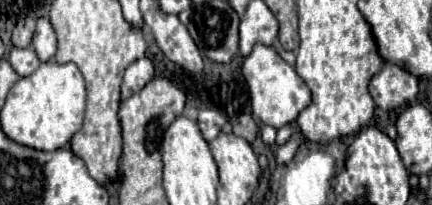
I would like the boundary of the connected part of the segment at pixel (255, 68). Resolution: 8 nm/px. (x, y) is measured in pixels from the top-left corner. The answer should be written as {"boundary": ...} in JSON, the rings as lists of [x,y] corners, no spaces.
{"boundary":[[[258,44],[252,50],[252,54],[244,60],[242,74],[244,74],[248,88],[250,88],[254,116],[260,118],[264,124],[274,126],[276,130],[286,124],[292,124],[298,118],[298,114],[310,104],[310,88],[306,86],[306,82],[270,46]]]}

